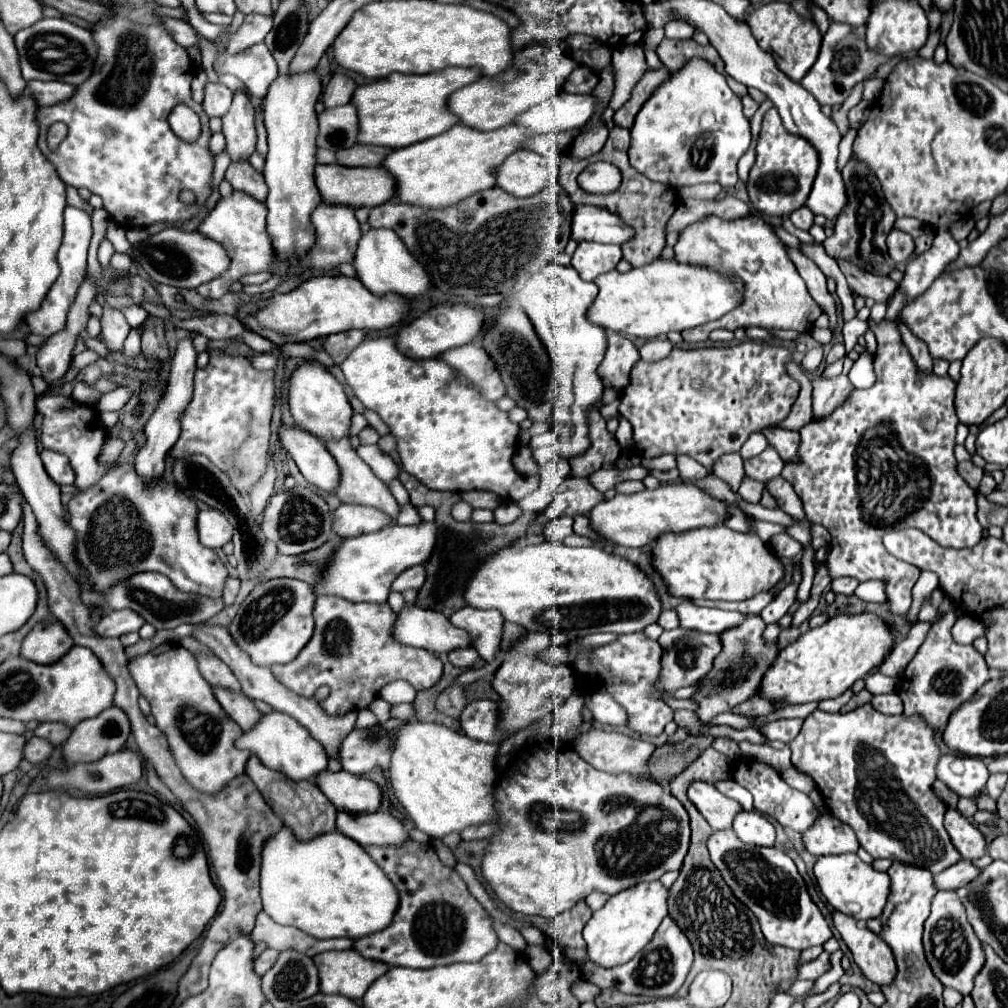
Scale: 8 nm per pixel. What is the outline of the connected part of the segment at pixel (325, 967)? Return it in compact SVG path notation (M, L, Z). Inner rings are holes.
M355 950L323 952L313 958L319 970L319 984L323 994L343 994L351 1000L359 1000L367 988L381 978L389 966L367 960Z

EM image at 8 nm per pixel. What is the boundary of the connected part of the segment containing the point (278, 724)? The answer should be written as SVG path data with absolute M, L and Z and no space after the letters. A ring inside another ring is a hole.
M277 710L263 714L257 720L257 724L253 724L253 728L245 730L237 738L235 746L241 750L247 748L253 756L265 762L265 766L273 770L281 770L287 778L293 778L293 780L313 780L315 774L327 768L327 754L321 742L311 738L309 730L305 730L305 726L301 726L295 718L291 718L289 714L277 712Z

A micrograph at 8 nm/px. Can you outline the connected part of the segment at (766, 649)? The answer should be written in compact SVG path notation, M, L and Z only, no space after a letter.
M749 616L739 626L727 628L719 634L721 652L713 660L713 668L695 684L697 690L691 696L691 700L697 704L695 716L699 718L699 722L707 724L717 714L731 712L737 704L749 700L751 696L755 696L759 692L765 672L771 668L771 664L775 662L775 658L779 654L777 644L767 644L763 640L763 630L765 630L763 618Z

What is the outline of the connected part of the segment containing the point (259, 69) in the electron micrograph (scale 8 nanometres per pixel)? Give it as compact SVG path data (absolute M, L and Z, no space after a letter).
M255 44L233 56L221 52L213 68L219 74L231 74L243 80L251 96L257 100L265 98L271 82L277 78L277 62L273 62L273 56L265 44Z

